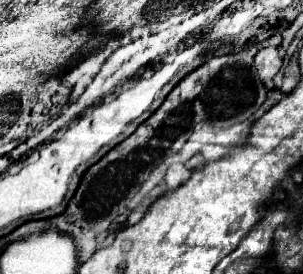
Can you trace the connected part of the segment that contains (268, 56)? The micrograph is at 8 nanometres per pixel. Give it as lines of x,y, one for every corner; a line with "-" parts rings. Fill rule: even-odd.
262,48
256,56
254,56
254,66
258,70
260,80
272,80
280,68
282,68
282,58
278,54
276,48

